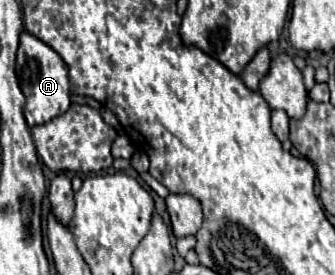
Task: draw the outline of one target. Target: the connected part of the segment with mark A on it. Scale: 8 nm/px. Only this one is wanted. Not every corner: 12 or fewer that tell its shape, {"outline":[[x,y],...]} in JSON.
{"outline":[[21,33],[17,77],[29,127],[69,109],[67,65]]}

